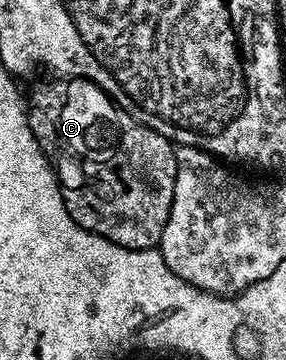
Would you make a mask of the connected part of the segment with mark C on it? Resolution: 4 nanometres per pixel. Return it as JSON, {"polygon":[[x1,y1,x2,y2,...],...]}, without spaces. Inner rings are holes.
{"polygon":[[73,78,70,80,51,80,55,82,43,82,35,91,29,94,29,117,31,119,31,131,35,133,35,138,39,146,46,154,48,162,51,163,55,177,58,178,60,187,63,191,63,200,67,204,69,216,81,228,89,232,99,234,111,242,117,243,118,246,124,246,130,250,154,250,159,245,161,236,165,232,165,224,171,215,171,205,173,204,173,188,175,187,175,177,177,176,177,150,171,139,158,134,156,130,151,130,147,126,142,126,137,119,130,114,123,113,109,95,97,85,84,78]]}

